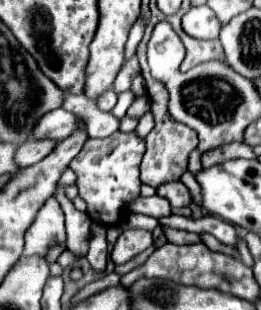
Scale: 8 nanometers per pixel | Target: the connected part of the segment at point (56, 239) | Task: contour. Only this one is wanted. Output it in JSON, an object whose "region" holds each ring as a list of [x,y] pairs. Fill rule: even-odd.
{"region":[[[49,197],[45,205],[39,209],[35,221],[27,229],[25,237],[25,257],[31,255],[47,255],[49,247],[55,243],[63,243],[65,237],[65,215],[55,197]]]}

